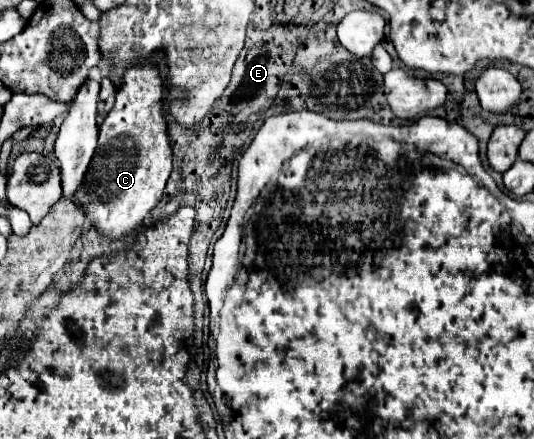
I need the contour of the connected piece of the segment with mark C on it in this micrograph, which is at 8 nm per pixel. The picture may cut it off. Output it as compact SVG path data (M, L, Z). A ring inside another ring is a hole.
M137 63L123 75L115 105L99 129L99 147L85 187L77 193L77 203L89 211L89 221L111 241L123 239L143 223L147 213L161 201L171 173L171 141L163 109L163 79L157 65Z

